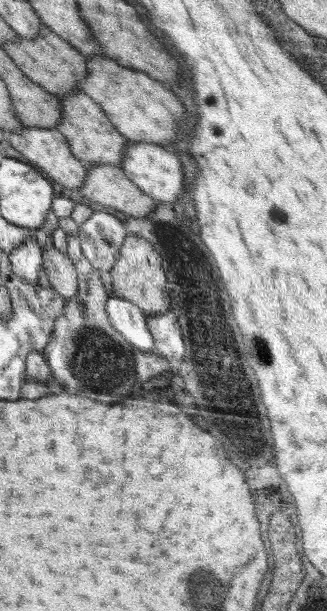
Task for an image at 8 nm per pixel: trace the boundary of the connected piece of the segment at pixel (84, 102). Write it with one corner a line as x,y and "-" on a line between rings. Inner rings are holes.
73,92
60,98
63,120
58,129
67,137
72,154
85,164
111,164
120,167
128,140
115,129
103,107
84,92

